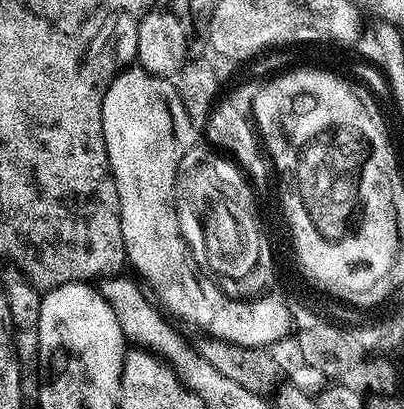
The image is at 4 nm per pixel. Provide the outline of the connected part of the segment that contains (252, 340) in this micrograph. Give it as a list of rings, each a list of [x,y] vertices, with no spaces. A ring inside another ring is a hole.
[[[137,66],[119,72],[104,94],[102,125],[110,173],[114,175],[116,194],[120,198],[120,230],[126,247],[126,259],[129,267],[132,266],[138,271],[137,279],[146,280],[145,287],[147,289],[150,287],[154,291],[153,299],[167,313],[170,311],[172,315],[179,316],[184,323],[199,328],[199,333],[236,346],[266,350],[278,340],[289,337],[292,325],[286,319],[282,304],[275,303],[274,300],[265,300],[253,307],[239,305],[232,298],[218,296],[218,287],[213,280],[199,278],[190,273],[188,248],[176,242],[174,187],[178,183],[178,167],[184,154],[188,154],[195,147],[194,131],[196,131],[194,121],[188,118],[184,110],[184,102],[180,102],[177,87],[169,79],[154,76]],[[251,314],[262,316],[262,322],[244,322],[243,319]]]

